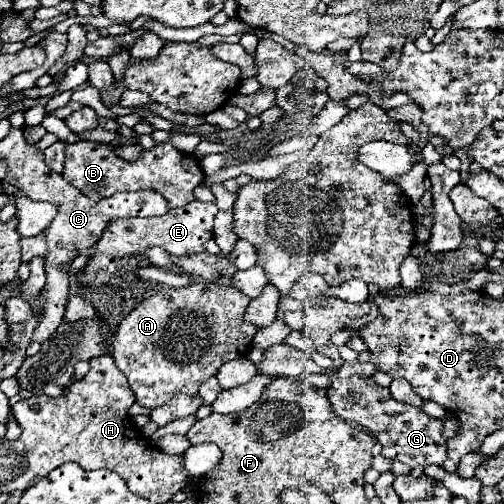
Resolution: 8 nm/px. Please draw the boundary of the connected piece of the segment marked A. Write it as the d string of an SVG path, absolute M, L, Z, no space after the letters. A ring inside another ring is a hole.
M192 282L186 288L166 288L150 298L142 300L116 328L111 343L115 364L128 378L128 384L140 406L156 408L168 404L176 392L198 394L202 382L216 376L220 366L228 360L246 356L252 348L252 338L260 330L258 326L244 322L244 310L250 298L230 286L218 286L208 282Z

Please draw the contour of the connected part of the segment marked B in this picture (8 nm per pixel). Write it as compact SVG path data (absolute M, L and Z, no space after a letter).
M90 140L66 144L66 160L62 176L82 194L94 198L94 202L98 202L98 198L110 198L116 192L136 192L136 190L160 192L166 198L169 209L186 206L192 200L196 200L194 188L202 182L204 172L200 168L200 160L194 154L182 154L172 144L162 142L156 144L152 150L142 150L138 160L128 162L116 154L116 148L108 146L120 144L90 142Z

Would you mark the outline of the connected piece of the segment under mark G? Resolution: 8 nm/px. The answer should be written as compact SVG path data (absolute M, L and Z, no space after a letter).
M358 376L346 380L330 378L330 388L326 390L326 396L328 400L332 400L332 410L338 418L342 418L344 422L360 424L376 436L376 440L382 444L382 456L400 460L410 468L444 464L446 442L442 438L442 420L426 416L420 408L398 402L396 398L392 398L388 388Z

